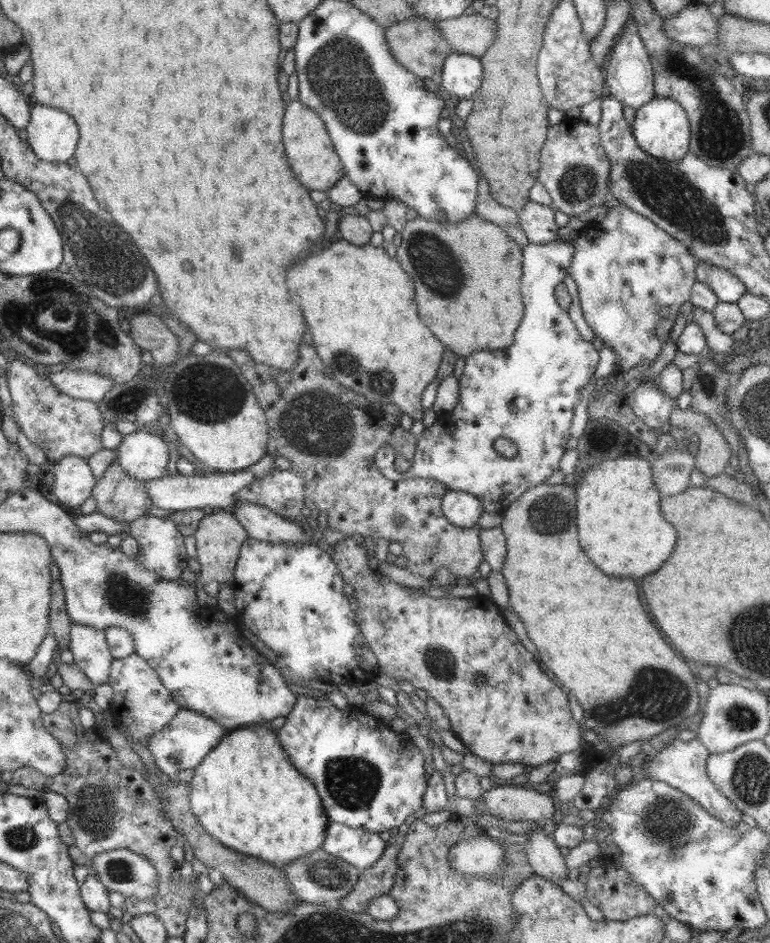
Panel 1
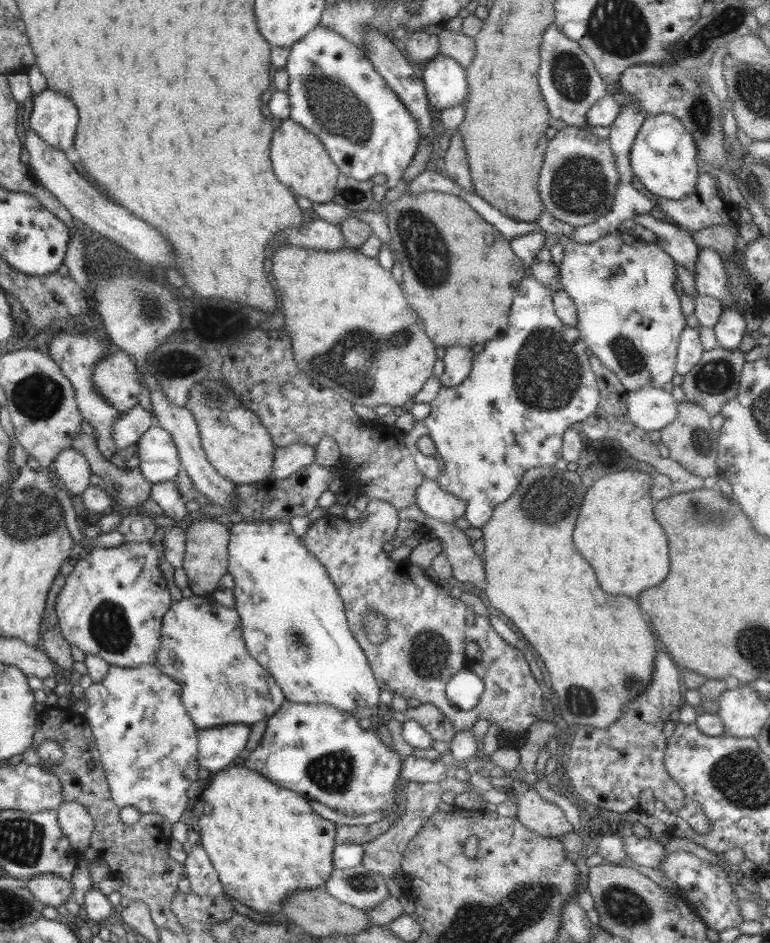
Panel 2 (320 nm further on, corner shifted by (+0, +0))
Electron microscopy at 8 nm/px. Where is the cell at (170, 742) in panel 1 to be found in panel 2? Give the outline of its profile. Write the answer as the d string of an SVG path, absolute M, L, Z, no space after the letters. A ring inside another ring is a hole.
M233 723L197 729L198 766L211 773L228 768L238 756L246 754L251 726Z

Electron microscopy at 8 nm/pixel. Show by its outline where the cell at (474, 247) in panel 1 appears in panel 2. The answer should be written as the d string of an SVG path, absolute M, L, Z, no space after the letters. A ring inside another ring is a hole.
M426 190L424 192L415 192L416 194L402 194L398 200L390 202L390 204L382 203L380 206L384 208L387 215L387 225L390 231L391 242L397 254L400 254L399 262L404 272L404 282L401 287L404 288L403 292L412 308L418 312L418 316L424 320L424 328L428 338L435 344L436 347L449 347L449 346L463 346L471 347L474 344L485 343L492 338L500 338L505 335L509 329L509 312L512 306L512 298L515 297L516 291L522 280L526 277L527 269L523 267L522 261L514 251L511 249L510 240L504 238L504 235L489 222L486 222L466 201L458 196L452 194L443 194L443 192Z

